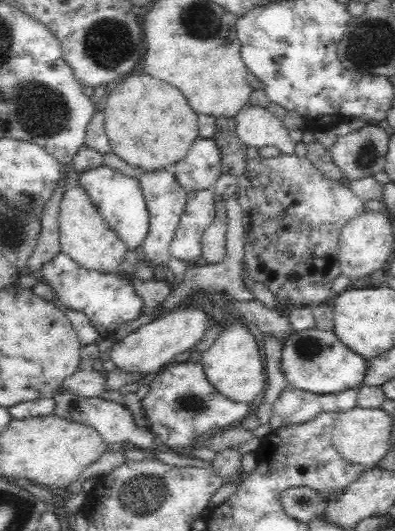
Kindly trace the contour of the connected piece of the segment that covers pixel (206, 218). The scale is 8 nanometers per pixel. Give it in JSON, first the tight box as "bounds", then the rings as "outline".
{"bounds":[170,189,215,267],"outline":[[[212,189],[188,191],[186,204],[170,245],[170,254],[192,267],[201,257],[205,229],[214,220],[215,194]]]}

